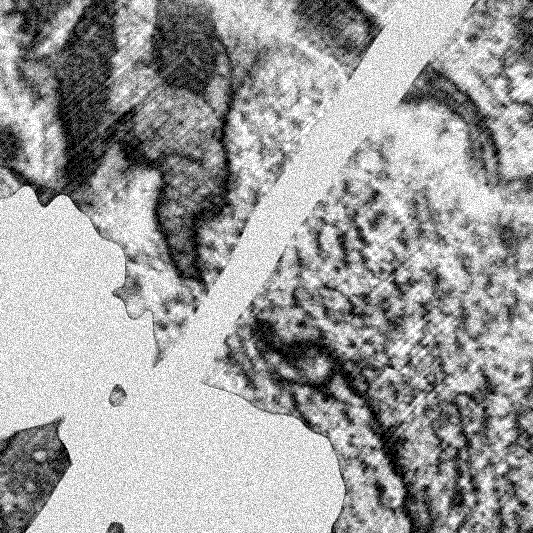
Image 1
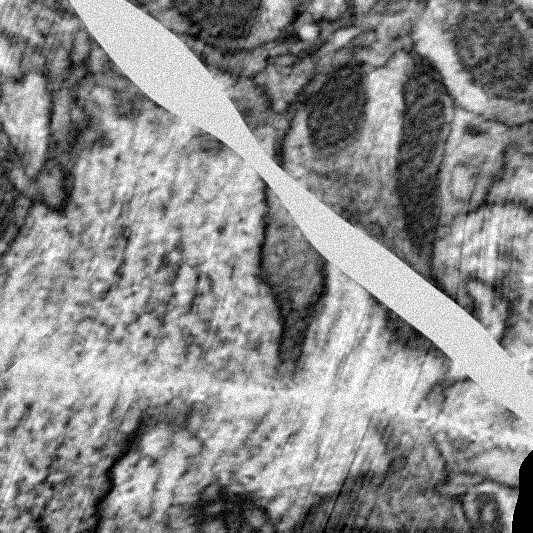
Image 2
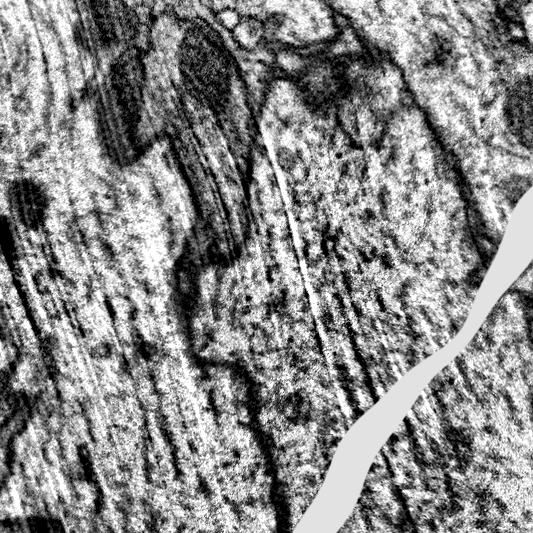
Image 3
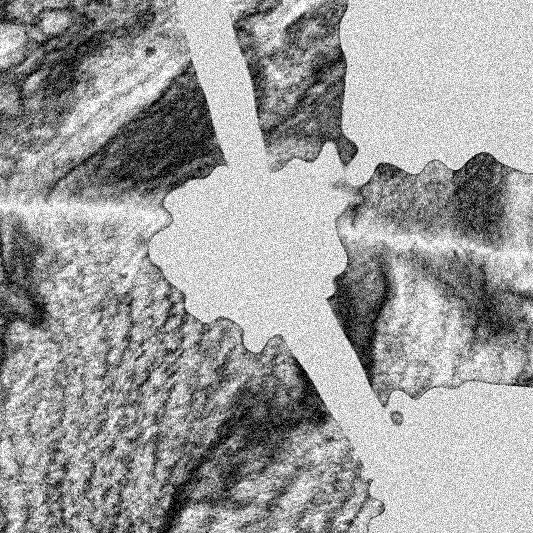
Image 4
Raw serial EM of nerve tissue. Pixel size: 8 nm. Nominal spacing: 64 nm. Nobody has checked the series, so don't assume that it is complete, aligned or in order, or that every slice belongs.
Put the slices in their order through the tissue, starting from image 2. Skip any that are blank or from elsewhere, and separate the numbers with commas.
2, 4, 1, 3

